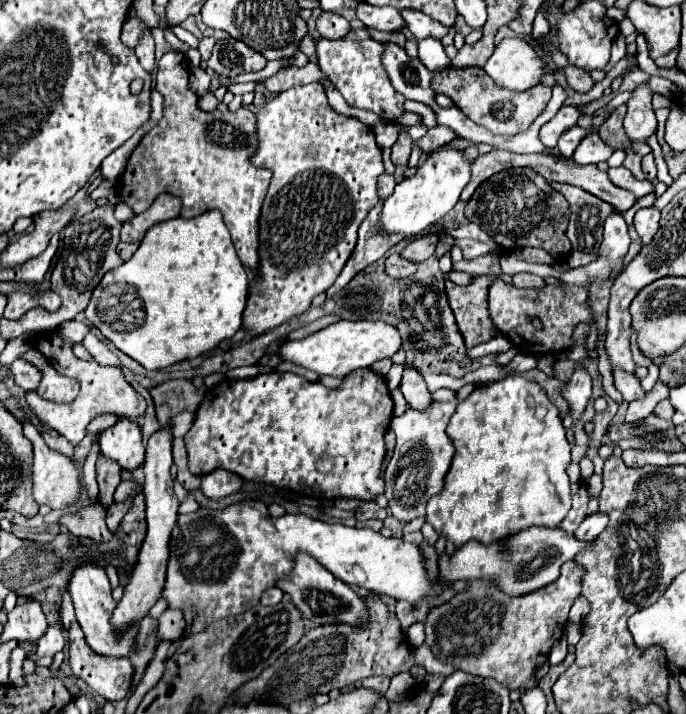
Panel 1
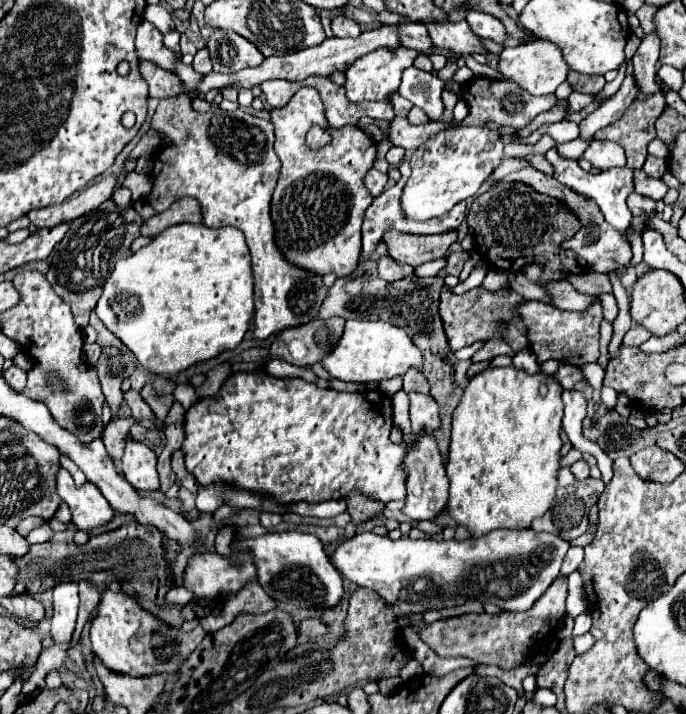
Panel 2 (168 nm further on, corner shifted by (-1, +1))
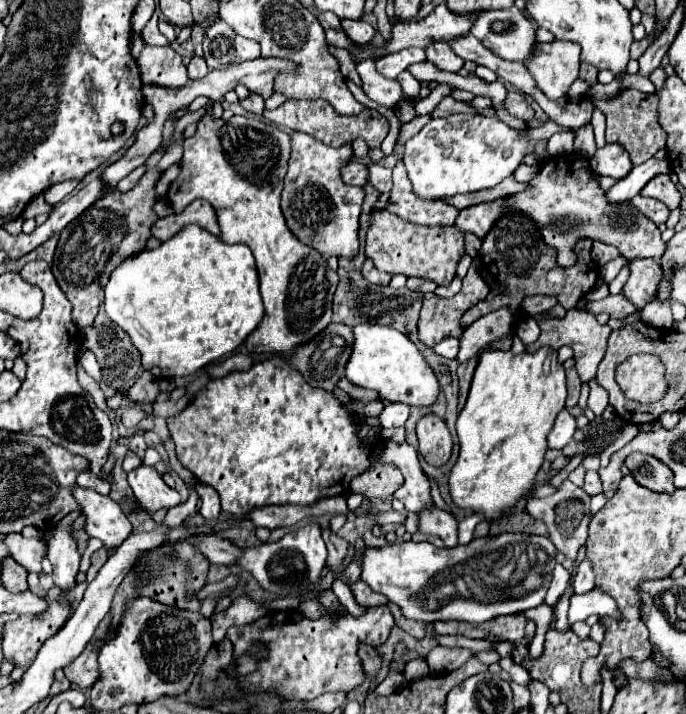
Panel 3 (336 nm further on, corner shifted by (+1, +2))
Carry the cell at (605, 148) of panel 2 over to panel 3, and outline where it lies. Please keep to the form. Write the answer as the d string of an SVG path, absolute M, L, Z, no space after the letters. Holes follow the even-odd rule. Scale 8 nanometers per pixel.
M607 144L605 148L597 150L591 158L591 168L601 176L611 176L615 180L625 178L629 174L629 168L633 168L629 154L619 144Z

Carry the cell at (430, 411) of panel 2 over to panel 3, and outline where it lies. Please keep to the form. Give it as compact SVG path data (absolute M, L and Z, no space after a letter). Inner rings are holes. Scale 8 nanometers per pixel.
M427 414L417 422L419 452L431 466L443 466L451 458L453 438L441 418Z

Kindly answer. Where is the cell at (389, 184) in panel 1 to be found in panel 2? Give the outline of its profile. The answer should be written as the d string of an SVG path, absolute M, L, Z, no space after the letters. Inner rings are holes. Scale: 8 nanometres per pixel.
M371 169L371 171L365 175L365 187L371 191L373 197L377 197L377 195L385 189L387 181L389 181L389 175L387 175L387 173L381 173L381 171L377 171L377 169Z

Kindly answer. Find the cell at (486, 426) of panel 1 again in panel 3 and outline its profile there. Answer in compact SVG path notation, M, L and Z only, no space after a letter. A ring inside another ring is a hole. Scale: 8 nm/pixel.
M547 346L533 354L481 352L467 404L457 418L461 452L449 476L449 488L459 508L483 514L485 520L497 520L531 490L547 452L547 434L567 398L565 368L557 362L555 352L549 374L543 372L543 360L549 352L553 350Z

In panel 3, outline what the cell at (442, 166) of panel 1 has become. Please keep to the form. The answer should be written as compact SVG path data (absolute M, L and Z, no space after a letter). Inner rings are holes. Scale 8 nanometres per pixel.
M451 114L447 118L431 120L421 128L421 132L407 140L403 162L415 194L425 200L439 200L443 196L497 186L515 174L515 170L523 164L527 150L529 138L501 122L497 116Z

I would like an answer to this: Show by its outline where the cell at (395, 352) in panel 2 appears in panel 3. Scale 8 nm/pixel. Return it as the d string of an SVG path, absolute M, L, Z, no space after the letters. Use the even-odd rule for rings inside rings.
M359 324L353 328L355 348L347 362L347 380L353 384L379 392L385 402L403 402L407 406L431 406L439 396L439 380L417 346L399 330L391 326Z

